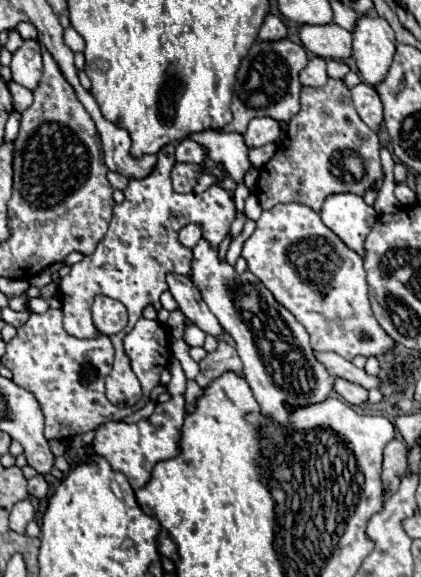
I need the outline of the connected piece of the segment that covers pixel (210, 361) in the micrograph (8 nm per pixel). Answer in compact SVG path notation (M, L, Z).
M219 342L217 350L215 352L209 352L201 362L201 372L197 374L197 384L199 386L207 386L213 378L217 378L219 374L227 372L227 370L233 370L237 374L241 374L241 360L237 356L237 350L227 344L227 342Z

